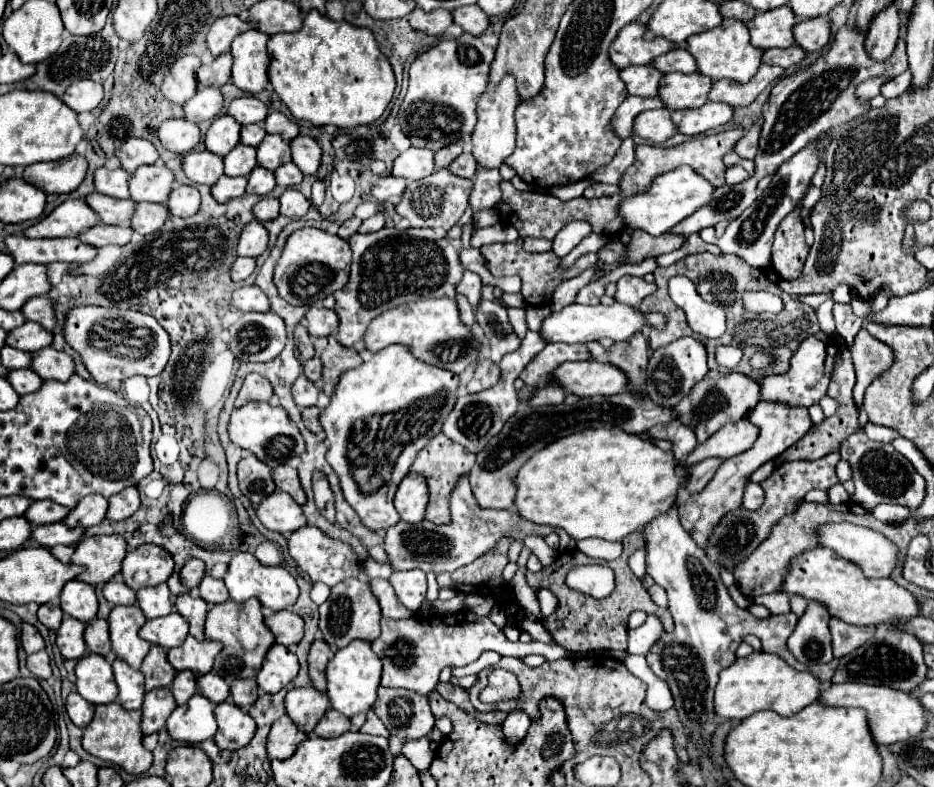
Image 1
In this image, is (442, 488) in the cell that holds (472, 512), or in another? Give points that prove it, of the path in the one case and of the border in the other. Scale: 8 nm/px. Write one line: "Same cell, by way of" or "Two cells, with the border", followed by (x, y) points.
Two cells, with the border (425, 520), (444, 525), (452, 522), (452, 506), (450, 503), (452, 493), (456, 485), (462, 480), (462, 477), (468, 475)

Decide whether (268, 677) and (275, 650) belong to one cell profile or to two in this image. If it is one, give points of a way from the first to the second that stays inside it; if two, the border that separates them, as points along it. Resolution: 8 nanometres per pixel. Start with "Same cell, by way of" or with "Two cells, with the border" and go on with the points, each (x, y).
Same cell, by way of (267, 676), (272, 666)

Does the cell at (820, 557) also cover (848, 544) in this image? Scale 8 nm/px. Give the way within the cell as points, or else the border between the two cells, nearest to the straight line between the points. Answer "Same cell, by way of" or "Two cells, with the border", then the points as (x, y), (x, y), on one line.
Two cells, with the border (819, 546), (832, 549), (840, 557), (853, 561), (862, 568), (864, 575), (868, 577), (874, 579), (891, 578)

